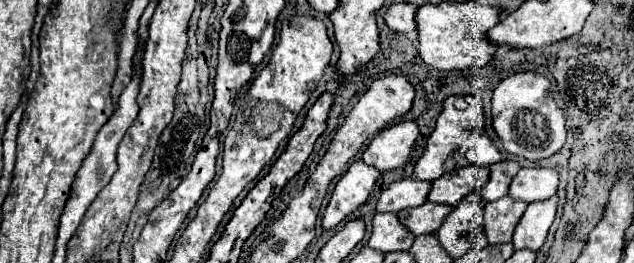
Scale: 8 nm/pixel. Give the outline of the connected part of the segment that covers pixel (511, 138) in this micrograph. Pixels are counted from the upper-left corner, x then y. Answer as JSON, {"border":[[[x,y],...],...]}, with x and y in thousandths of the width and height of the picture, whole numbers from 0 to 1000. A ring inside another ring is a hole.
{"border":[[[823,274],[801,289],[782,327],[776,357],[779,494],[801,586],[836,616],[852,616],[874,593],[886,563],[893,532],[890,433],[874,395],[874,380],[861,365],[864,342],[868,312],[845,274]]]}

